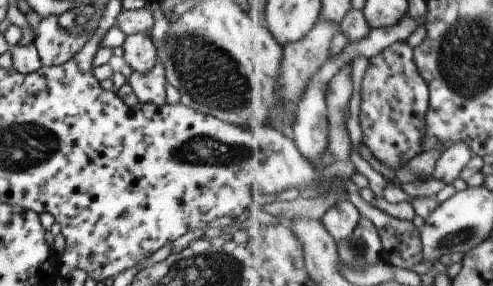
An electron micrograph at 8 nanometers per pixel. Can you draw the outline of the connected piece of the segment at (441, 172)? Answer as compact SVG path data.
M467 142L454 144L452 148L445 150L437 161L434 177L446 185L453 184L460 178L462 170L472 162L474 156L474 150Z

